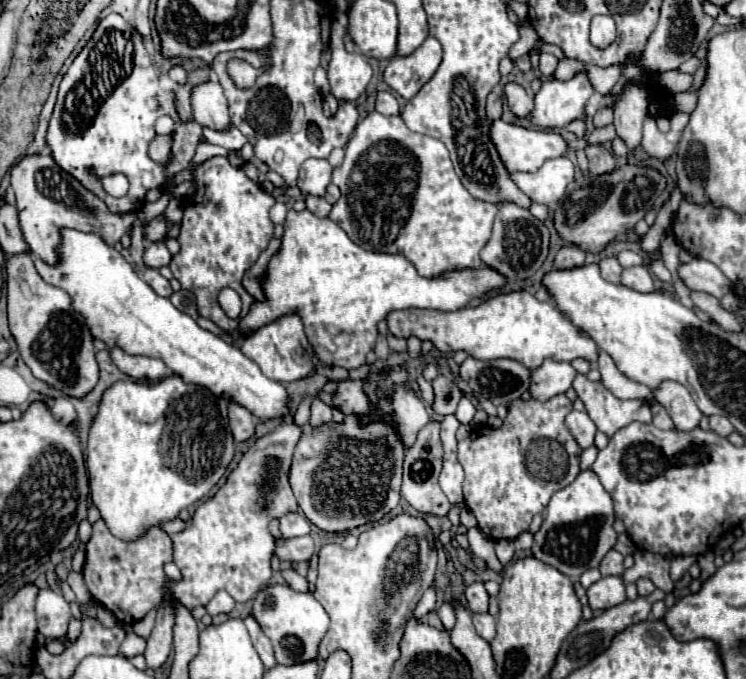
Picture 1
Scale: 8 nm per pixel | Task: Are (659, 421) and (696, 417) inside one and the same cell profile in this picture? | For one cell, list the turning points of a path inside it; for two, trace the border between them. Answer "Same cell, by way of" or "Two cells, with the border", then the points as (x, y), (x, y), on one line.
Two cells, with the border (654, 400), (660, 403), (660, 405), (664, 406), (664, 409), (666, 409), (668, 415), (670, 415), (670, 417), (672, 418), (675, 428)

